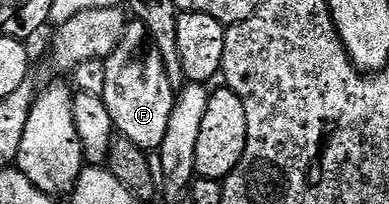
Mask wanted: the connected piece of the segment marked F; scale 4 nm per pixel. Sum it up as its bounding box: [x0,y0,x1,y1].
[101,20,175,151]

